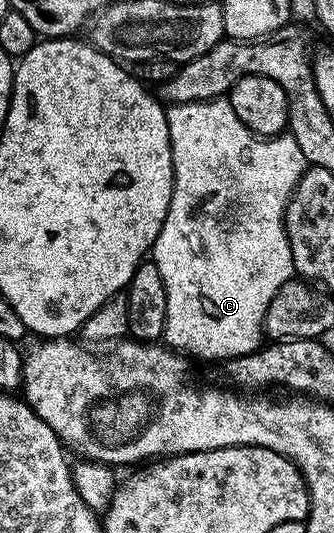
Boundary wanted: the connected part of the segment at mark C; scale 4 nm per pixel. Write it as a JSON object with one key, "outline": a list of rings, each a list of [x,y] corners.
{"outline":[[[226,99],[170,105],[166,109],[166,122],[170,132],[170,150],[174,164],[174,194],[170,200],[168,215],[160,227],[160,235],[156,235],[152,250],[154,266],[160,271],[160,279],[164,279],[164,291],[168,295],[165,344],[191,358],[203,357],[206,361],[219,361],[219,363],[232,357],[255,353],[264,341],[262,321],[266,318],[268,303],[272,303],[276,291],[295,276],[292,247],[286,238],[286,205],[290,201],[296,183],[302,177],[302,172],[308,168],[306,156],[304,151],[300,151],[300,143],[296,143],[292,135],[277,137],[255,135],[248,127],[244,127],[244,123],[240,123],[240,119],[236,119],[236,111],[232,111],[230,102]]]}

